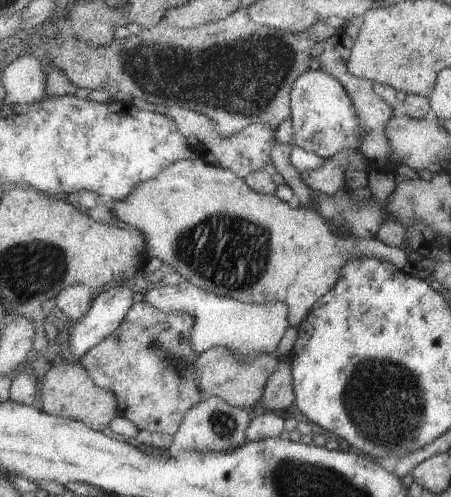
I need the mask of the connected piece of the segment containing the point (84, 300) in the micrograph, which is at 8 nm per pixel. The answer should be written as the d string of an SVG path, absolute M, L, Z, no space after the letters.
M76 284L57 296L57 310L70 319L71 325L74 325L91 310L95 299L95 292L92 288L85 284Z

